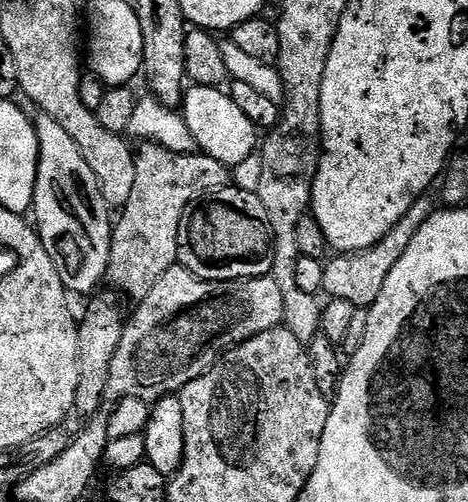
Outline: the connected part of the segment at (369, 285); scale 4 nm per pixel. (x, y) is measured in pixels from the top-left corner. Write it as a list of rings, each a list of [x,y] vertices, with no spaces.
[[[429,197],[419,198],[415,201],[415,205],[411,205],[411,209],[407,209],[407,213],[403,217],[399,217],[399,225],[395,225],[395,229],[391,229],[391,233],[387,233],[387,237],[380,239],[374,247],[369,247],[366,251],[341,253],[333,257],[337,258],[333,260],[330,258],[325,263],[323,273],[324,294],[329,299],[347,301],[352,307],[358,309],[372,307],[379,297],[379,293],[383,293],[383,284],[387,281],[391,269],[395,269],[399,257],[403,257],[403,253],[407,253],[407,245],[411,245],[415,233],[419,233],[419,229],[423,229],[423,221],[431,218],[434,210],[435,204],[429,200]]]

